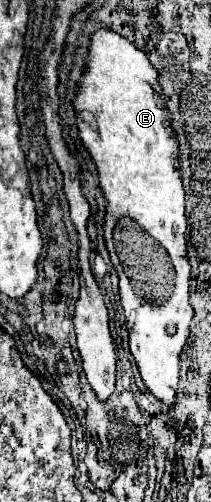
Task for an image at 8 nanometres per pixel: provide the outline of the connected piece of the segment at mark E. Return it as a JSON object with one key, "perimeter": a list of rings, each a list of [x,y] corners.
{"perimeter":[[[101,28],[91,36],[87,70],[81,78],[73,106],[77,114],[79,136],[99,170],[99,182],[107,198],[103,230],[107,250],[111,254],[111,264],[119,274],[121,304],[125,310],[131,354],[147,390],[167,406],[175,406],[179,360],[189,338],[189,324],[193,318],[193,308],[189,304],[191,264],[187,258],[185,190],[179,168],[179,144],[171,128],[171,112],[165,104],[159,74],[151,66],[145,52],[135,48],[121,34]]]}

